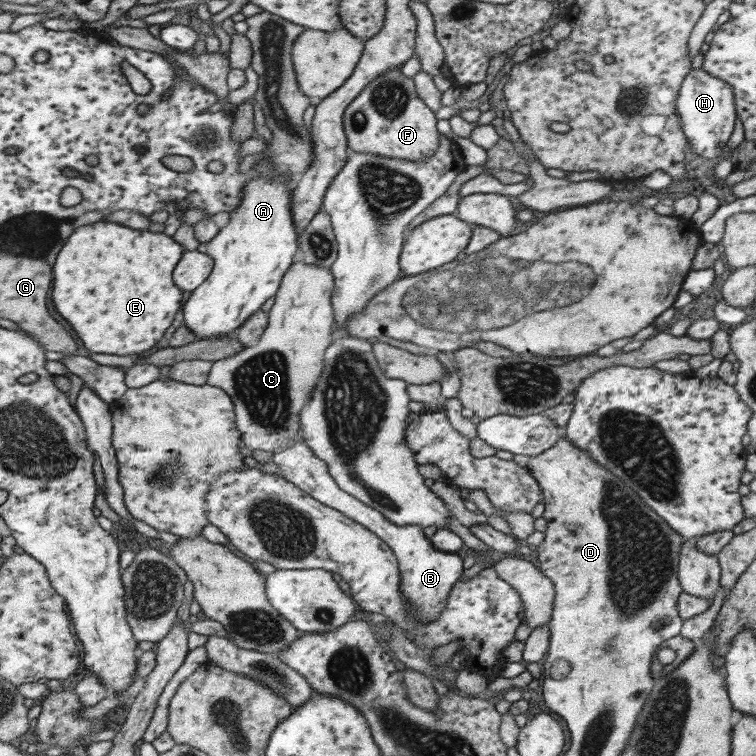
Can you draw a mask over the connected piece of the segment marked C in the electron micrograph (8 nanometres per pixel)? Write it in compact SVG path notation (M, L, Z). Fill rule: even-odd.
M295 259L281 277L279 288L273 297L273 305L268 312L266 327L258 340L245 347L233 357L214 361L206 384L223 390L231 400L234 410L236 430L240 433L240 444L251 450L277 454L284 451L285 446L303 440L299 435L299 410L309 398L309 388L313 388L313 380L319 376L319 368L323 367L325 348L335 338L333 333L333 309L331 309L331 290L333 275L329 267L305 264Z

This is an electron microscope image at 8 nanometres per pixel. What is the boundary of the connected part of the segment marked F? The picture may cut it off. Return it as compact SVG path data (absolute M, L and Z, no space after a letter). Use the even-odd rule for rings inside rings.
M391 67L367 83L359 95L347 104L342 116L342 128L348 150L357 153L377 153L383 157L405 161L423 161L427 155L433 155L439 143L435 122L434 112L417 96L413 79L403 75L399 67Z

